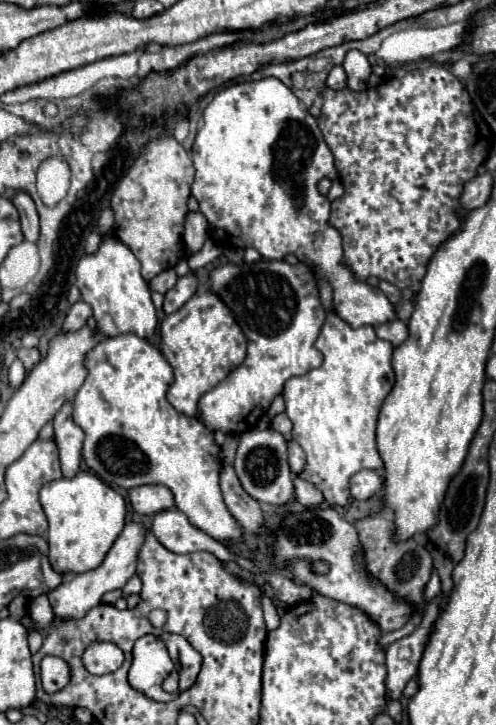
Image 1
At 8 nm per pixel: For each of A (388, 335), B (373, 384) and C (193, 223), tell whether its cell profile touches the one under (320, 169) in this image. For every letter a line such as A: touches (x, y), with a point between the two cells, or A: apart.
A: touches (386, 322)
B: touches (350, 324)
C: touches (207, 221)

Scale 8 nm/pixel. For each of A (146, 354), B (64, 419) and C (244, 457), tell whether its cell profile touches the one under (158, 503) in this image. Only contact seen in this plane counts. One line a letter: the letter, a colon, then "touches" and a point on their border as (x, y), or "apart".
A: touches (158, 483)
B: apart
C: apart

